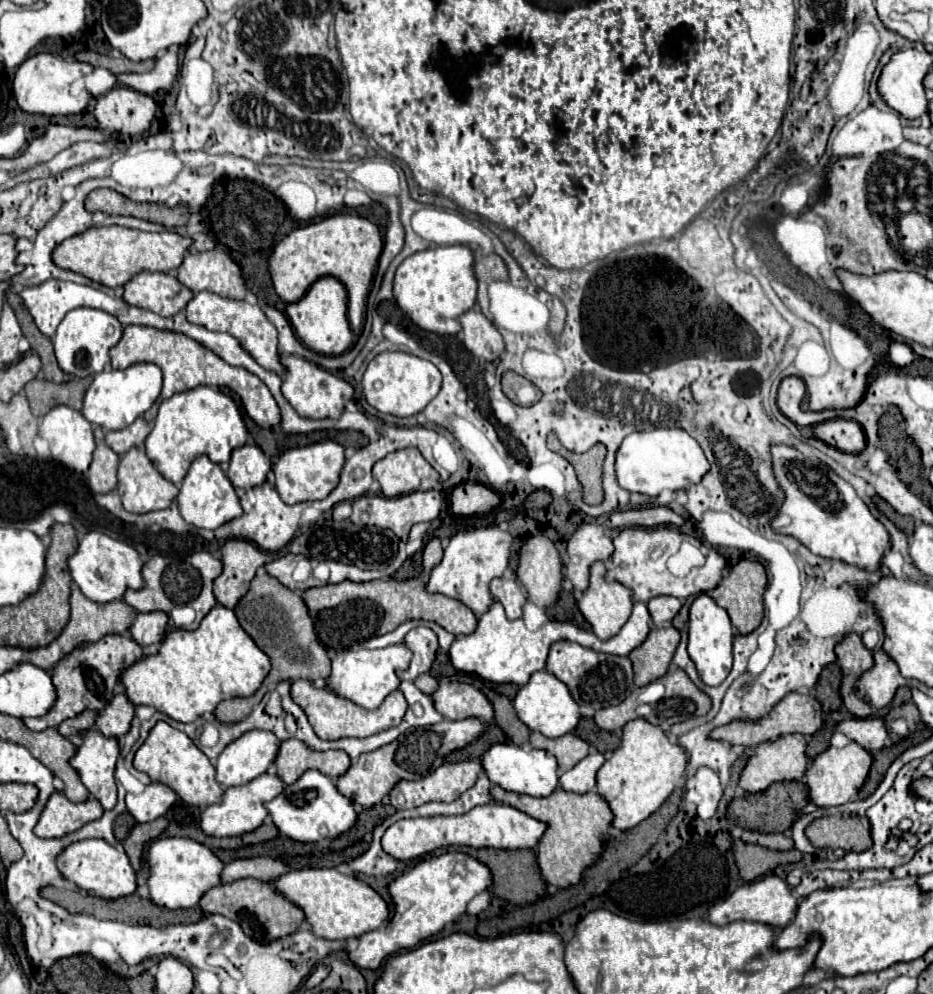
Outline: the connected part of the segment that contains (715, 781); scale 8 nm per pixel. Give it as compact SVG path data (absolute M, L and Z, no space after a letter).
M699 768L692 779L695 784L686 786L684 796L685 798L701 796L701 804L697 806L697 816L707 820L717 812L717 806L723 798L723 786L719 782L719 776L711 768Z

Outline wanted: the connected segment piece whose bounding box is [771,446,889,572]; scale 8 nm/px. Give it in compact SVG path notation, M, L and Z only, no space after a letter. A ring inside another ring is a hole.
M773 446L773 470L775 470L775 476L781 484L781 488L785 490L785 502L771 523L777 533L797 538L805 548L809 548L817 556L841 560L843 564L857 566L865 572L881 570L881 560L883 560L885 552L889 550L889 532L869 512L867 504L857 496L857 492L853 490L851 484L847 484L843 478L839 478L831 468L821 466L815 458L809 458L809 456L801 454L797 448L789 448L789 446Z

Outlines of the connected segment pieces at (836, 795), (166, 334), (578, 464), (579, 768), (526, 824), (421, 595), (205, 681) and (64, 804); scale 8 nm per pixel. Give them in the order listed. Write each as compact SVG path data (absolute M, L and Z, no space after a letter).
M849 742L845 748L827 748L823 754L819 754L811 766L807 768L807 788L809 788L809 798L811 802L815 802L817 806L825 808L825 806L841 806L845 802L849 802L859 788L865 784L867 774L871 770L871 754L859 746L857 742Z
M127 326L123 330L123 338L119 344L111 350L111 366L113 368L127 368L135 362L153 362L163 370L163 392L161 400L171 398L177 392L191 390L195 386L227 386L231 388L243 402L245 412L261 426L261 428L273 428L275 424L281 422L281 412L271 396L269 388L249 370L237 368L227 364L223 358L219 358L215 352L199 344L197 340L173 332L173 330L159 330L151 326Z
M551 434L547 438L547 446L549 450L561 454L565 460L569 460L577 472L577 478L583 486L583 500L587 504L601 504L605 494L603 494L603 460L605 460L605 454L607 454L607 448L603 444L595 444L589 452L585 454L575 454L575 452L569 452L567 448L561 446L561 442Z
M591 750L591 754L587 758L583 758L575 768L567 770L561 774L559 784L563 786L563 790L569 792L593 792L595 784L597 784L597 772L605 762L605 754Z
M483 804L469 810L463 816L433 816L433 818L411 818L399 820L393 824L381 844L383 850L393 856L395 860L415 860L425 856L427 852L435 852L447 846L473 846L473 848L503 848L503 850L517 850L517 848L535 848L545 834L547 824L541 820L531 818L529 814L509 806L509 804Z
M431 538L425 548L423 548L423 570L417 578L411 578L411 580L405 580L405 582L399 582L399 580L373 580L373 582L341 582L341 584L329 584L329 586L321 586L321 588L309 588L305 592L305 604L309 608L309 614L313 618L313 624L315 624L315 618L317 618L317 636L321 640L321 644L329 650L343 650L343 648L353 648L355 644L359 644L359 640L365 640L365 638L371 638L371 636L381 636L381 634L387 634L391 632L393 628L397 628L399 624L403 624L405 620L431 620L431 622L437 622L441 624L447 632L455 634L455 636L461 636L461 634L469 634L477 628L477 616L473 614L471 608L467 608L463 602L459 600L453 600L453 598L447 598L447 596L441 596L441 594L429 594L425 590L425 584L429 580L429 574L431 570L441 562L441 556L443 556L443 548L441 548L441 540L439 538Z
M217 604L201 620L201 626L197 630L191 630L191 632L187 632L187 630L167 632L167 636L163 638L157 654L145 656L143 660L139 660L137 664L127 668L121 674L121 682L127 686L127 696L135 706L145 704L145 706L157 708L159 712L165 712L169 718L173 718L177 722L193 722L201 714L213 712L217 708L217 704L223 702L223 700L253 696L259 690L265 676L269 674L269 670L271 670L269 656L241 628L235 612Z
M55 792L37 822L35 834L39 838L63 838L101 816L103 808L93 796L87 802L73 804L63 794Z

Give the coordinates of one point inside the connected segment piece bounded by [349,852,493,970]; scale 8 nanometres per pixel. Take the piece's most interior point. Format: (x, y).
(436, 891)

